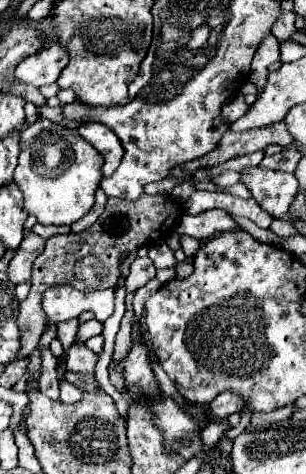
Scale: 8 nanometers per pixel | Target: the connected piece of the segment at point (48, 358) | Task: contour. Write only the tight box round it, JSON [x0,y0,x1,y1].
[38,350,59,400]

